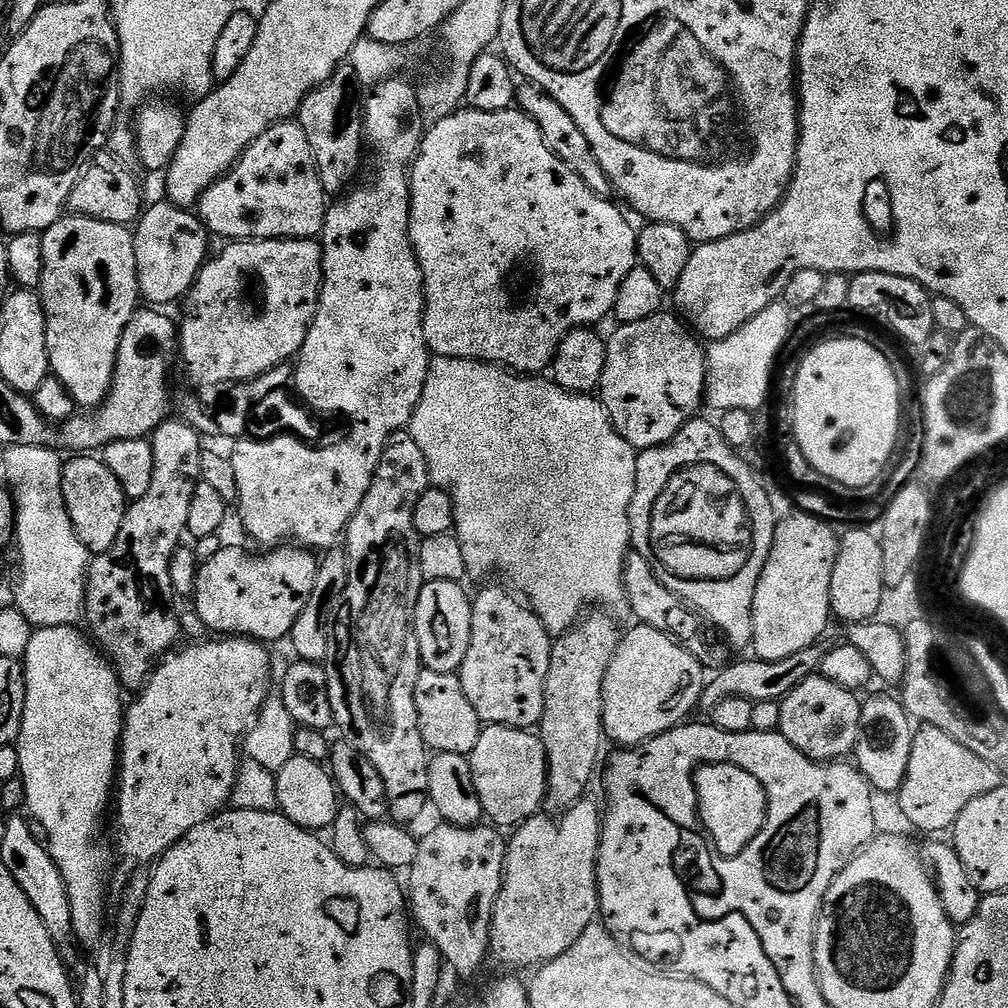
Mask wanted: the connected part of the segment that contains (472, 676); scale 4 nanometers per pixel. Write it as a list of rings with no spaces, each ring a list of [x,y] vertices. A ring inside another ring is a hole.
[[[499,587],[484,588],[472,600],[470,646],[466,650],[466,658],[462,658],[458,675],[462,690],[466,690],[466,698],[470,698],[470,706],[474,706],[474,714],[478,714],[481,725],[497,724],[532,730],[539,725],[544,713],[546,670],[550,670],[554,640],[527,603],[517,599],[507,587]]]

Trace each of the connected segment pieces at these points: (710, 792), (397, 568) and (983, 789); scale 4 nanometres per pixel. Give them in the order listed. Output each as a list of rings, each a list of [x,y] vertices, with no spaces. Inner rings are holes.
[[[706,764],[693,776],[700,823],[720,856],[734,857],[751,847],[767,816],[768,799],[758,778],[733,764]]]
[[[401,430],[394,433],[388,439],[388,445],[385,446],[382,458],[378,462],[378,470],[376,471],[376,477],[370,482],[370,490],[366,490],[366,498],[362,498],[362,506],[358,506],[358,510],[352,515],[352,521],[348,523],[346,551],[348,553],[348,565],[350,566],[350,578],[346,578],[346,594],[342,594],[342,606],[336,616],[336,635],[332,641],[332,650],[328,653],[328,659],[324,664],[324,669],[328,675],[328,685],[330,686],[330,710],[332,711],[335,727],[337,729],[340,727],[340,732],[344,735],[341,737],[352,747],[357,748],[370,762],[370,766],[374,766],[374,770],[378,770],[378,774],[386,786],[391,819],[395,823],[402,825],[407,825],[408,820],[414,819],[424,807],[427,809],[430,804],[428,799],[430,750],[424,744],[422,730],[418,730],[418,710],[414,706],[414,682],[418,682],[418,674],[422,667],[420,663],[420,647],[416,637],[416,603],[420,597],[420,589],[424,587],[426,582],[422,578],[422,570],[418,562],[422,538],[416,532],[414,514],[412,513],[414,506],[418,506],[418,498],[429,487],[428,463],[426,462],[426,454],[422,454],[422,446],[418,446],[418,442],[414,442],[411,431]]]
[[[924,726],[912,738],[910,766],[898,793],[900,812],[920,832],[947,833],[974,798],[990,794],[990,790],[1001,787],[1001,784],[998,769],[982,762],[978,754],[970,754],[966,746],[958,746],[950,734]]]

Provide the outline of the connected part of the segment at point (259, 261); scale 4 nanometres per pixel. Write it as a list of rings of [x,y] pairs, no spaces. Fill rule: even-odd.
[[[315,239],[310,240],[237,240],[235,242],[229,243],[228,248],[224,248],[220,253],[217,254],[216,257],[213,255],[211,259],[204,264],[203,268],[201,268],[200,273],[196,276],[196,281],[193,282],[192,288],[189,289],[186,299],[183,301],[182,306],[184,306],[184,321],[179,321],[178,324],[178,348],[180,344],[180,356],[184,359],[184,364],[188,367],[188,376],[193,380],[194,383],[197,384],[200,388],[212,388],[208,390],[216,390],[221,386],[231,386],[234,384],[241,383],[245,380],[252,380],[256,376],[261,376],[262,374],[266,374],[269,372],[271,368],[276,368],[279,364],[283,364],[285,362],[291,361],[293,357],[299,353],[300,347],[306,342],[306,334],[310,330],[310,326],[312,325],[312,319],[316,317],[316,307],[318,306],[318,302],[320,301],[320,287],[322,286],[322,282],[324,281],[324,249],[321,247],[319,243]]]

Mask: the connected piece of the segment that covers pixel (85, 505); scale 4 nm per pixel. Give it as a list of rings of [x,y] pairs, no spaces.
[[[76,454],[64,465],[62,474],[62,494],[66,498],[66,510],[74,526],[74,534],[86,546],[92,556],[101,556],[114,542],[118,542],[118,530],[122,530],[124,515],[128,513],[130,501],[118,483],[118,478],[110,474],[103,459],[92,454]]]

